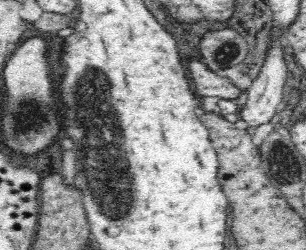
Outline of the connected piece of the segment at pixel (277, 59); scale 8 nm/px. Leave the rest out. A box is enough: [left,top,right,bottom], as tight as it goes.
[238,41,290,135]

